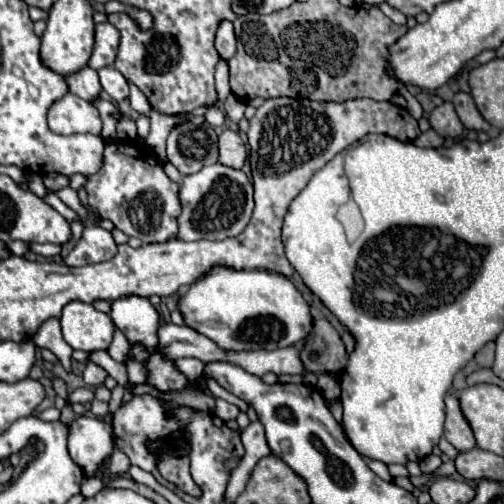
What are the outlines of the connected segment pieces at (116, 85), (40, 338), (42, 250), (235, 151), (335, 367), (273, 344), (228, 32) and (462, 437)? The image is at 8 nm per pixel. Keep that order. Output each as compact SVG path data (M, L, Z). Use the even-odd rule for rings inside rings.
M101 68L99 70L99 78L101 78L101 86L103 90L115 100L121 102L129 96L129 86L125 76L117 70L117 68Z
M57 318L45 320L45 322L39 326L39 330L35 332L33 342L35 342L39 348L51 350L51 352L59 358L59 362L65 366L65 370L71 372L71 352L73 352L73 348L63 340L61 324L59 324Z
M29 244L29 250L35 252L35 254L41 254L45 258L53 258L53 256L59 256L61 248L55 246L55 244Z
M225 128L219 134L219 162L231 168L241 168L245 158L247 158L247 148L243 138L239 136L239 132Z
M315 316L315 332L313 338L307 340L301 352L301 360L305 370L313 374L343 372L347 366L345 344L337 330L323 316Z
M213 268L197 280L179 300L185 324L205 334L225 350L275 350L305 340L313 328L309 302L281 274L267 270L231 270ZM211 316L227 316L227 326L211 324Z
M223 20L217 28L217 38L215 38L215 48L221 58L229 60L235 54L235 32L233 32L233 22Z
M447 394L445 398L447 404L447 420L445 420L445 438L461 452L469 452L475 448L475 436L473 430L469 426L469 422L465 420L461 406L459 406L459 398L453 394Z

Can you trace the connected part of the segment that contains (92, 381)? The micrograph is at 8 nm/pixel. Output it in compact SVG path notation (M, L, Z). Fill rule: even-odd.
M89 362L87 368L85 368L85 372L83 372L83 380L85 380L87 386L101 386L103 380L105 380L105 376L107 376L107 372L101 366L93 364L93 362Z

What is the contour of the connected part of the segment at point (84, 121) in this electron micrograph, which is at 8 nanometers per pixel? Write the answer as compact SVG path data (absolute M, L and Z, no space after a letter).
M67 92L63 98L55 100L47 112L49 128L57 134L77 134L77 132L91 132L101 134L101 118L99 112L83 98Z

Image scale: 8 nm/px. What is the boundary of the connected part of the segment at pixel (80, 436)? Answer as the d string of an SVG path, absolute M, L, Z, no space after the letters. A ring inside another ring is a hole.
M81 416L69 426L69 454L85 470L87 476L93 476L99 464L113 452L111 424L95 418Z

